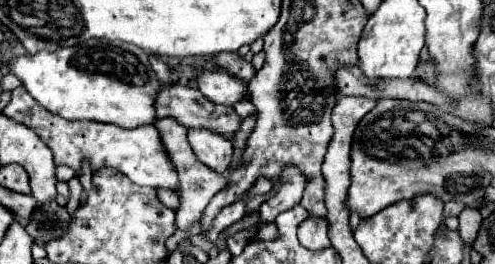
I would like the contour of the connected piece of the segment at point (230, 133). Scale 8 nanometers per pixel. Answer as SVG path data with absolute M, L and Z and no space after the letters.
M173 85L173 87L165 87L159 97L157 97L157 117L163 119L163 117L175 117L181 125L185 127L193 127L193 129L207 129L207 131L213 131L217 135L223 135L225 139L233 141L235 133L239 131L241 127L241 117L237 117L237 113L231 109L231 107L221 107L221 105L215 105L213 101L205 99L205 95L201 95L199 89L193 89L193 87L185 87L185 85Z

